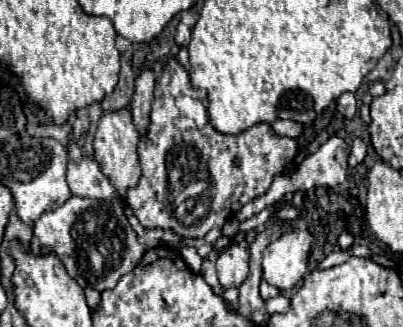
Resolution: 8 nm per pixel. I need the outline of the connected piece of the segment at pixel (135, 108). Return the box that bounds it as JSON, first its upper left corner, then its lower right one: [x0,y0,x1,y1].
[131,69,155,133]

